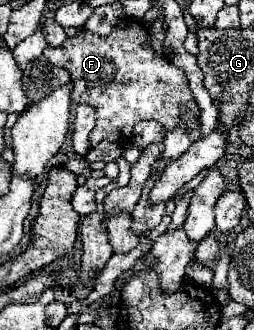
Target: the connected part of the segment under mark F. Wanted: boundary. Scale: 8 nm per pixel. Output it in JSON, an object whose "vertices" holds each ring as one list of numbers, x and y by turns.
{"vertices":[[131,17,119,19,107,37,95,35,89,29,79,29,77,35,67,37,63,45,47,47,43,57,69,71,73,81,71,99,75,105,89,103,97,109,97,125,89,137,91,147,101,141,129,141,133,127,143,119,159,121,171,131,181,121,179,111,183,105,199,115,199,105,183,71,167,57,155,55,149,31]]}

